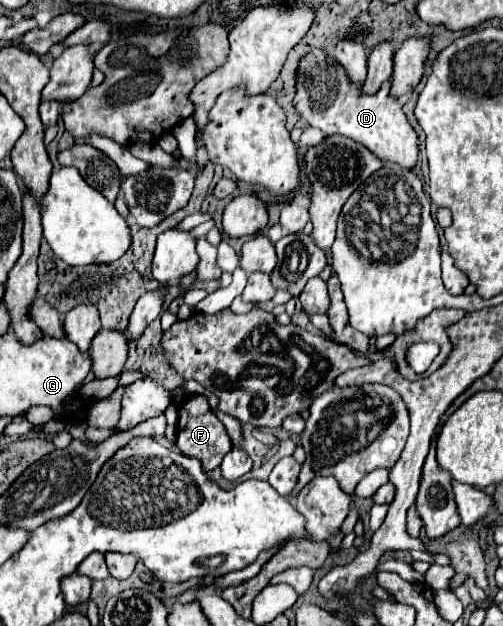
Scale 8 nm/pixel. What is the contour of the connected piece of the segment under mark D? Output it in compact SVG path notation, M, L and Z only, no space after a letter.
M311 50L297 70L295 106L309 126L319 128L325 136L339 134L353 138L369 148L381 162L393 162L401 168L413 170L419 160L419 138L407 122L401 104L389 96L389 82L385 82L373 96L359 96L361 84L351 84L339 64L327 58L321 50Z

